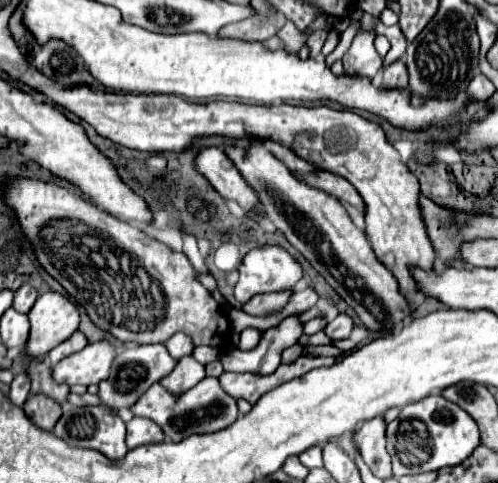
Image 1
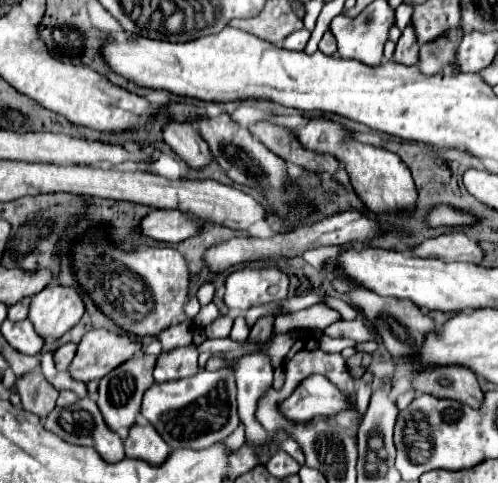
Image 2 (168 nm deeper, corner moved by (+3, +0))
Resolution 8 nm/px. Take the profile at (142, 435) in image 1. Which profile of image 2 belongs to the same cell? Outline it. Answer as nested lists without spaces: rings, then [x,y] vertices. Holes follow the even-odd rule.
[[[150,423],[132,425],[124,441],[124,449],[128,457],[144,459],[152,465],[160,465],[170,453],[170,447],[164,443],[164,439],[158,435],[158,431]]]

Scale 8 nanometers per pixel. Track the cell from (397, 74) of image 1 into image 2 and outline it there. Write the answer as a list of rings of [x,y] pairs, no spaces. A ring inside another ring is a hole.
[[[408,25],[402,31],[402,37],[396,43],[396,51],[394,51],[394,61],[402,63],[402,65],[416,65],[416,51],[418,51],[418,43],[416,43],[416,35],[412,35],[412,27]]]

